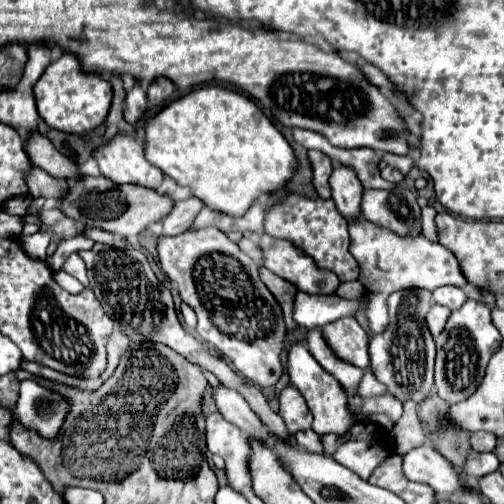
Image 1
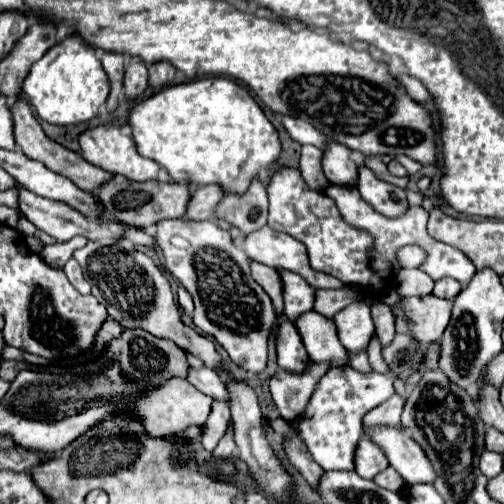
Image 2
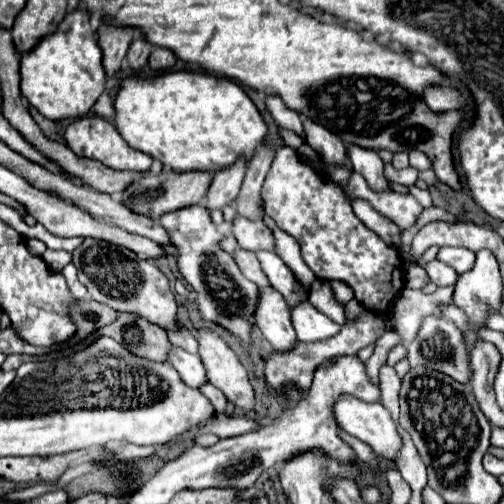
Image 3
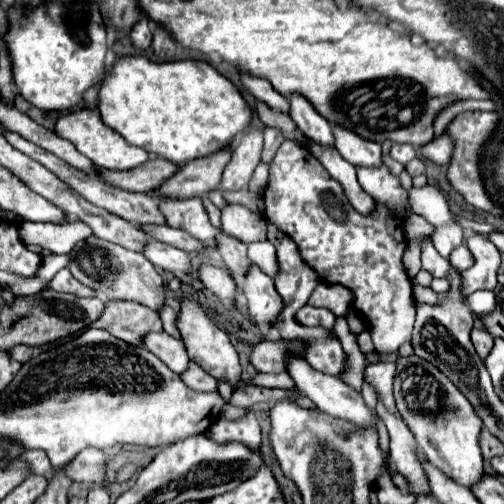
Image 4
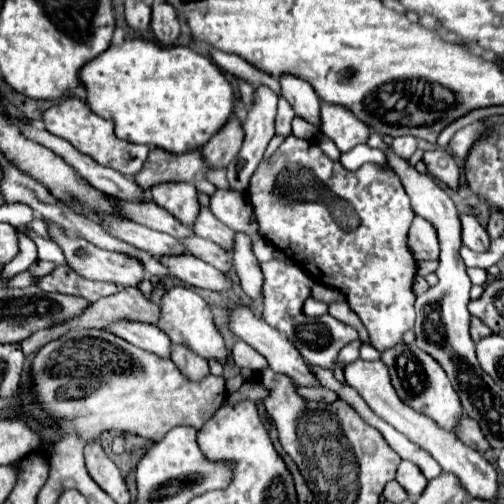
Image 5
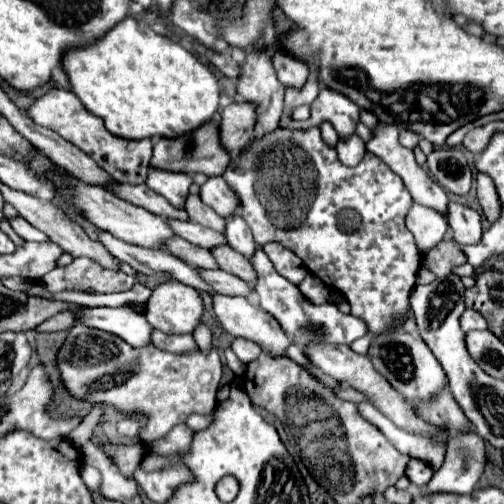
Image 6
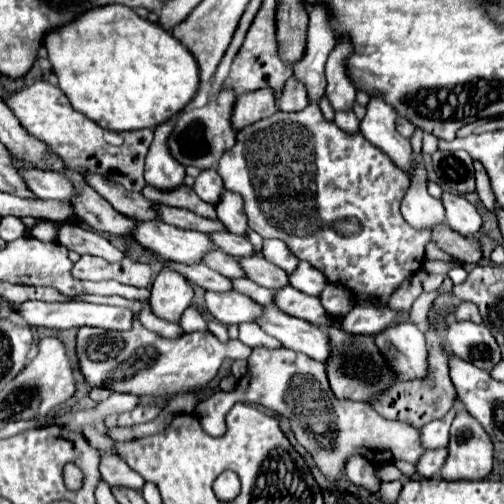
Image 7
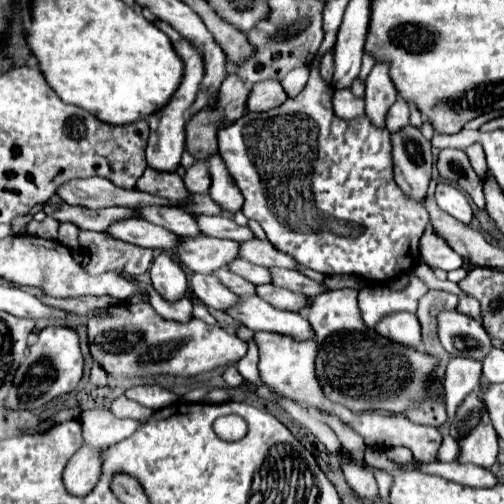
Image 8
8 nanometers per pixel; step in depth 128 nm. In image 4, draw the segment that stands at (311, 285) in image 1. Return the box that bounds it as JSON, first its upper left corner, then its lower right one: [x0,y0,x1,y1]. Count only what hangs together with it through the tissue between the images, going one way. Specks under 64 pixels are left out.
[220,204,352,316]

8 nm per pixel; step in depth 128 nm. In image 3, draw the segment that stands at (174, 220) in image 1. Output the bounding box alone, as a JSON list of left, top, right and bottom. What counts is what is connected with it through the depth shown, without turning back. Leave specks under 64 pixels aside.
[206,156,248,210]

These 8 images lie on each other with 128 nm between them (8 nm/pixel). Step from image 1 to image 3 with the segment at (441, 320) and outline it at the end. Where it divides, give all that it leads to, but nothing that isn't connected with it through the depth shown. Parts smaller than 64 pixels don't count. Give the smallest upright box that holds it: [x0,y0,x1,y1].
[392,286,452,342]

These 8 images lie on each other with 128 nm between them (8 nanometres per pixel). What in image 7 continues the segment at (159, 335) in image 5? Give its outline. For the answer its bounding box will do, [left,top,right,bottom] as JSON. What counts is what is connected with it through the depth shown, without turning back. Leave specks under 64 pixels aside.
[12,300,132,330]

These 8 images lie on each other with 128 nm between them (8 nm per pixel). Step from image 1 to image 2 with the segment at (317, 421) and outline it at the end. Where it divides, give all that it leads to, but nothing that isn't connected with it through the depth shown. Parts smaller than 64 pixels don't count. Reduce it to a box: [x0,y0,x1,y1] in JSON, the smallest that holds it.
[276,314,308,372]

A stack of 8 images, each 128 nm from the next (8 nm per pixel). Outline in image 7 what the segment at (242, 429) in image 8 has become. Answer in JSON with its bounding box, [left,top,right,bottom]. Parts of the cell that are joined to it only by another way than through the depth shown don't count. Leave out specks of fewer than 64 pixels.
[196,346,424,476]

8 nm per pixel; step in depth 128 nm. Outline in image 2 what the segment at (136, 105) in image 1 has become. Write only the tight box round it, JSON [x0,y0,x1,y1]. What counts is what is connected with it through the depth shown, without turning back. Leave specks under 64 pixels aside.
[124,56,148,100]

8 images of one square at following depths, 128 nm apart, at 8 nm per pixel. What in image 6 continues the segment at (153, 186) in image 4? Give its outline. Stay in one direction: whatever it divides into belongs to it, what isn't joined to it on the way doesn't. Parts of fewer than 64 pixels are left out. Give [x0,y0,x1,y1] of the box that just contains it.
[152,120,230,176]

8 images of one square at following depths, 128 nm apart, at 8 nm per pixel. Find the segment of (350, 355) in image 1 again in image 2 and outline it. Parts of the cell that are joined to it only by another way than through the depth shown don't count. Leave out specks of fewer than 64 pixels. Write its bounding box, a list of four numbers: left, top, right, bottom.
[334,300,374,354]

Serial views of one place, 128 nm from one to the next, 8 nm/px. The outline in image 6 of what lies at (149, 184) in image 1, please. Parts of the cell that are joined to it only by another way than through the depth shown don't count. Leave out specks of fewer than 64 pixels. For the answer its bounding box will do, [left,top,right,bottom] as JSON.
[26,88,152,186]

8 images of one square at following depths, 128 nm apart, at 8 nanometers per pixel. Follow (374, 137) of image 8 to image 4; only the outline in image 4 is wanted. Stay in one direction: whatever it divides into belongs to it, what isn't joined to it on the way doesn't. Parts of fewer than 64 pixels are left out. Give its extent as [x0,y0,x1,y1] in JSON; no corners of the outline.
[264,140,414,354]

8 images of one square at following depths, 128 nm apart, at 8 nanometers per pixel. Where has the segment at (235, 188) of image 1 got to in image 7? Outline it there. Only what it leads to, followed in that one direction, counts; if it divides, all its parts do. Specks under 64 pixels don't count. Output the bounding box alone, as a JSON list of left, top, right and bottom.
[42,4,198,132]

